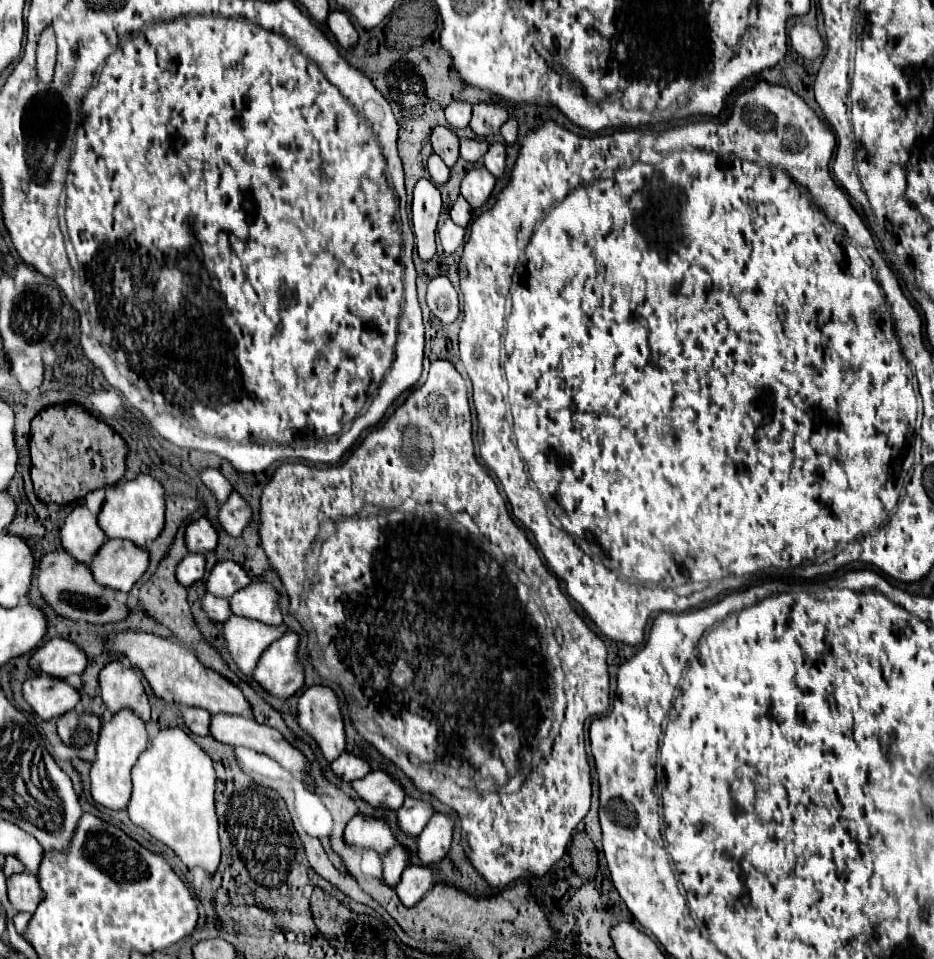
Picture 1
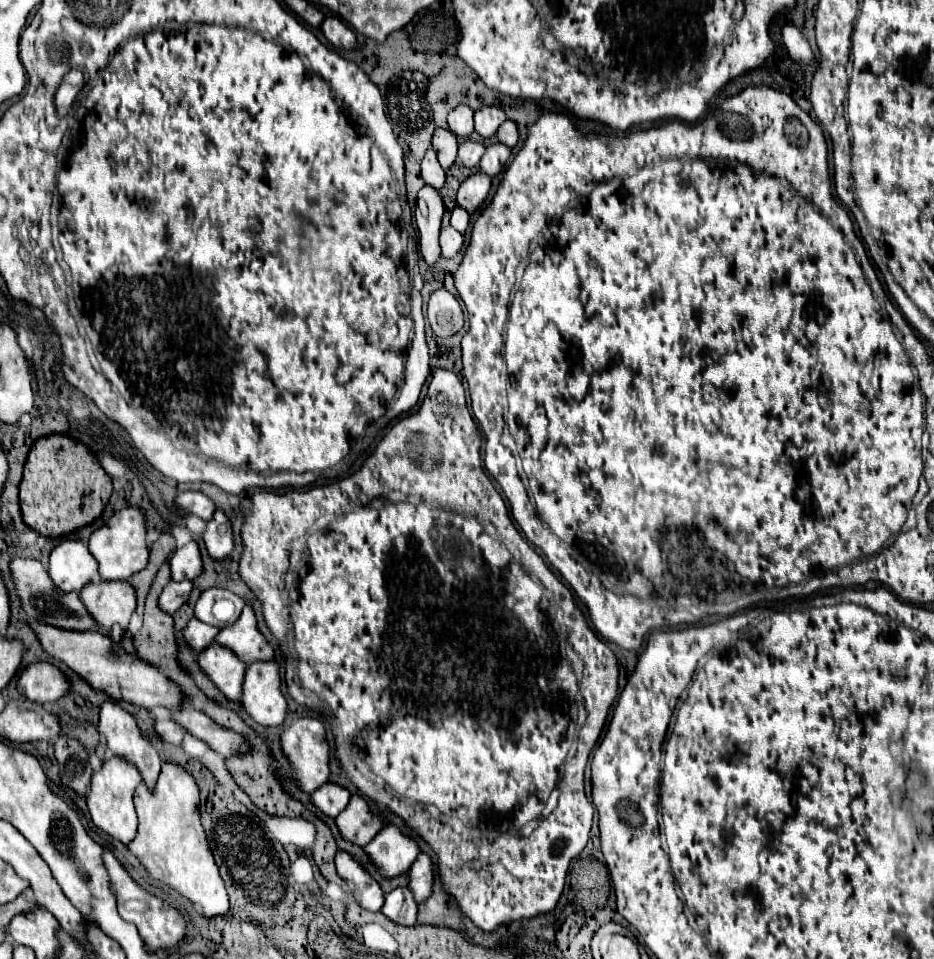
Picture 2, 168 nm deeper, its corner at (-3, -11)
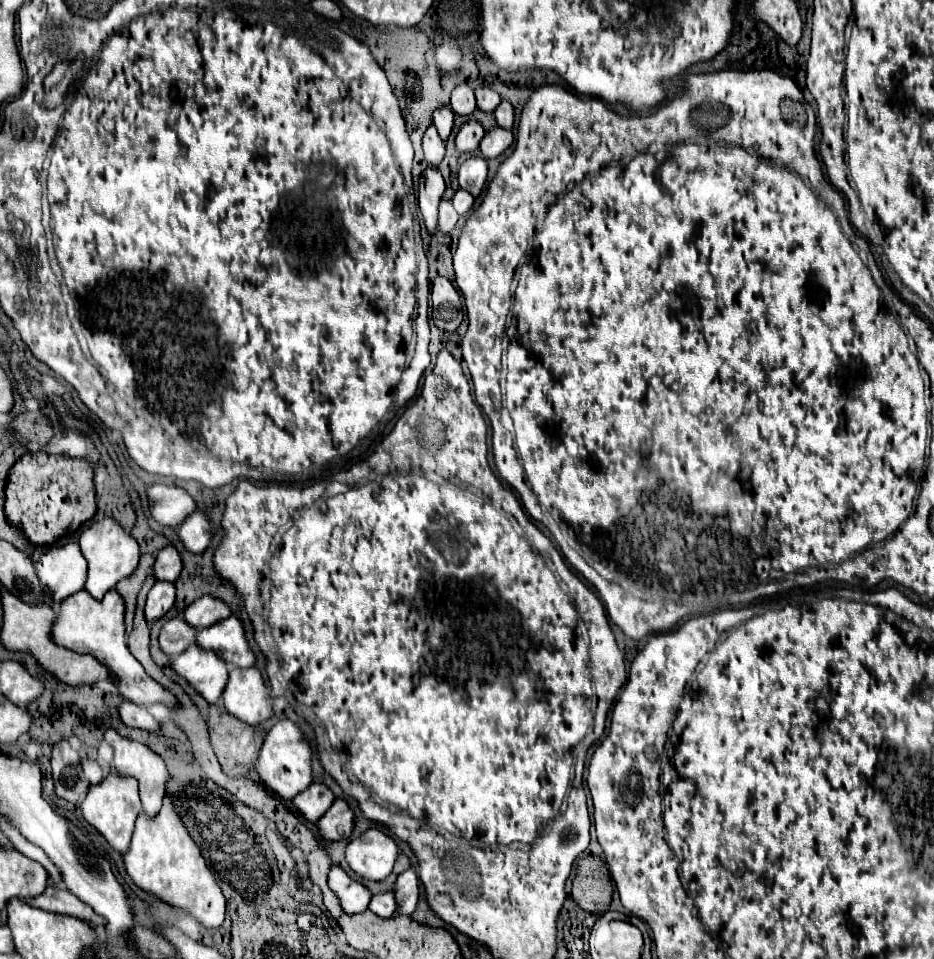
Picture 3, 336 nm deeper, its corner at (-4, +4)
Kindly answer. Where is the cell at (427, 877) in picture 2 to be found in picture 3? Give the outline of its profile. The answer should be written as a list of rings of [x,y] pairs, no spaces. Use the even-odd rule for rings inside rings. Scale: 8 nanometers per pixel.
[[[410,864],[408,870],[404,870],[396,880],[396,898],[398,898],[398,912],[410,916],[416,910],[418,898],[420,898],[420,878],[416,874],[414,864]]]

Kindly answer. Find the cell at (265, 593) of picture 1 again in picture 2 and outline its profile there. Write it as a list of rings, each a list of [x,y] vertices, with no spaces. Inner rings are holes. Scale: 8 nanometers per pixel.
[[[249,605],[243,607],[241,617],[231,627],[225,627],[217,633],[215,641],[221,647],[235,651],[235,655],[239,655],[239,659],[243,659],[245,663],[273,659],[273,647],[259,633],[257,619]]]

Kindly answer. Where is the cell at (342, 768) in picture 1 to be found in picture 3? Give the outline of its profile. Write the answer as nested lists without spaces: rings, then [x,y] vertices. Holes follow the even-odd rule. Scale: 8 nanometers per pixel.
[[[314,782],[292,800],[292,806],[306,820],[316,822],[332,806],[332,802],[334,802],[334,792],[324,782]]]

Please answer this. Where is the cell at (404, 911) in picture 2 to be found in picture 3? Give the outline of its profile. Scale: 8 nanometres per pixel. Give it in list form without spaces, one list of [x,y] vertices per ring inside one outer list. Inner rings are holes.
[[[392,888],[392,890],[388,890],[388,892],[380,892],[380,894],[376,894],[376,896],[372,896],[372,900],[370,900],[370,906],[368,906],[372,912],[376,912],[378,916],[382,916],[382,918],[390,918],[390,916],[394,916],[396,914],[396,910],[398,910],[398,902],[396,902],[396,890]]]

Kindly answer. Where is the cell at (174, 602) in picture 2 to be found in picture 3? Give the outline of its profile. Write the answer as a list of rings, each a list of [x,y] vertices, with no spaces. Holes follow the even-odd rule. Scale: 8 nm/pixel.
[[[158,580],[152,590],[148,592],[146,600],[146,620],[162,618],[176,602],[176,586],[168,580]]]

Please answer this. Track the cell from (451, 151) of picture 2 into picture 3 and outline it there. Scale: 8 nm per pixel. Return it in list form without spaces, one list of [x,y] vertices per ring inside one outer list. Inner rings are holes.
[[[438,108],[438,110],[434,110],[432,118],[434,118],[434,126],[436,126],[440,138],[446,142],[450,132],[452,132],[452,122],[454,122],[452,110],[450,108]]]

